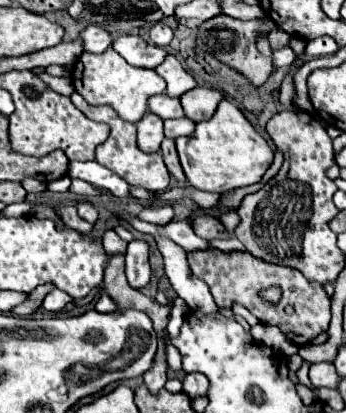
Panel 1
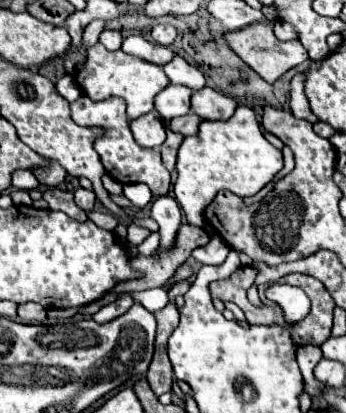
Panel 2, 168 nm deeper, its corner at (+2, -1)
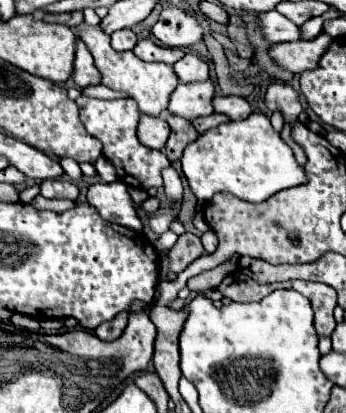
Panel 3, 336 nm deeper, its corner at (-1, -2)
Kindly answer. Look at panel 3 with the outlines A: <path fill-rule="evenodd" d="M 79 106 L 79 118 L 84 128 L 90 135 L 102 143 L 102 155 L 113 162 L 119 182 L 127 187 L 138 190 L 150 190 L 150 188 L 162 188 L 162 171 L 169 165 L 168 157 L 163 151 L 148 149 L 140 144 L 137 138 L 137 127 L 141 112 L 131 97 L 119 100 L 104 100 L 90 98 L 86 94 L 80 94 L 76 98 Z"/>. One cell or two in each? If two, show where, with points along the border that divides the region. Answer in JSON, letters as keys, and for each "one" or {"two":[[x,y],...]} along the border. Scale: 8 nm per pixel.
{"A":"one"}

